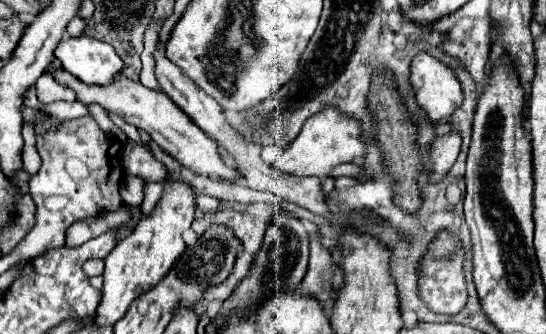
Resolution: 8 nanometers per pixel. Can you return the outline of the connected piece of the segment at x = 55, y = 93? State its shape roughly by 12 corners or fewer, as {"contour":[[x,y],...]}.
{"contour":[[57,58],[37,80],[41,102],[75,100],[75,92],[59,84],[53,70],[63,68]]}

